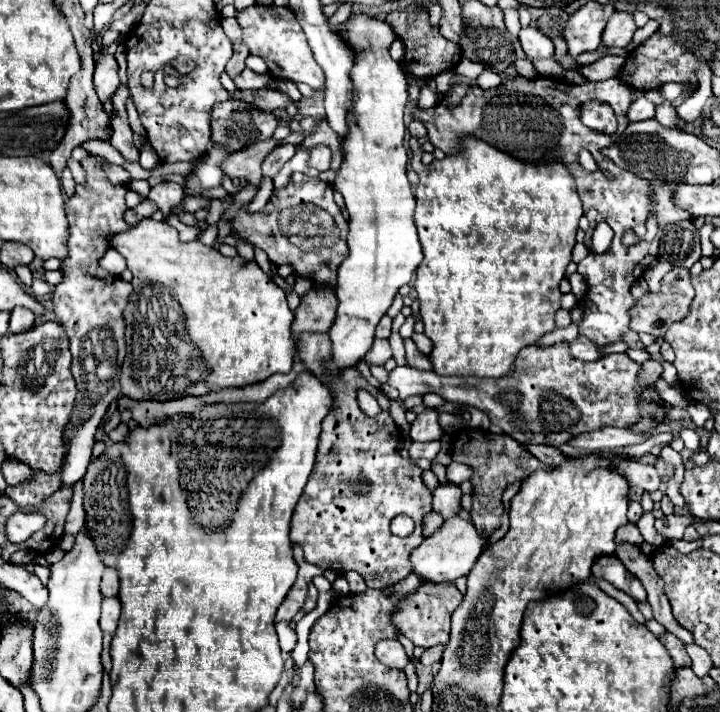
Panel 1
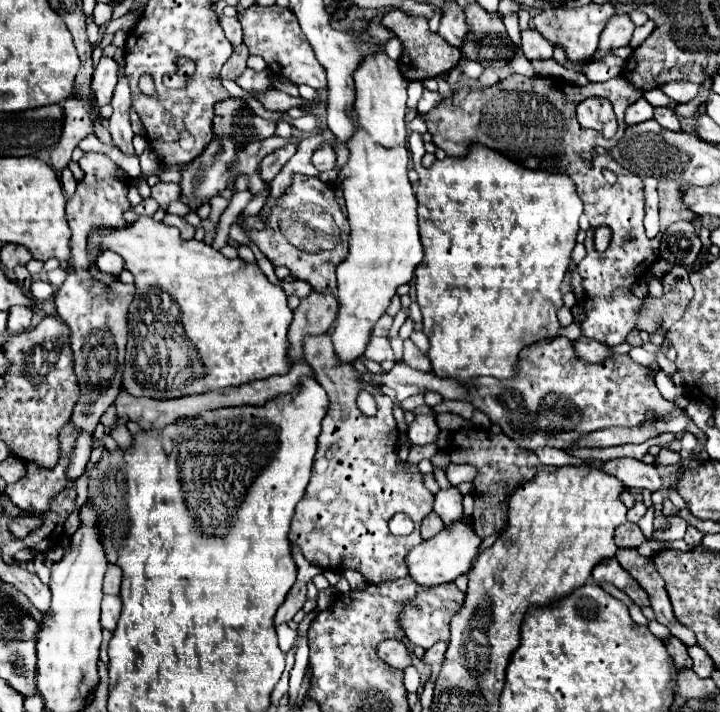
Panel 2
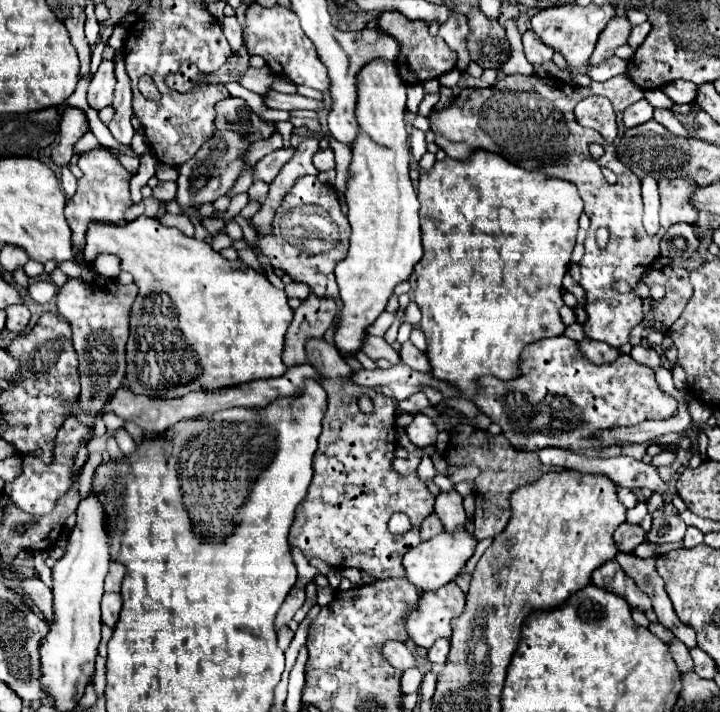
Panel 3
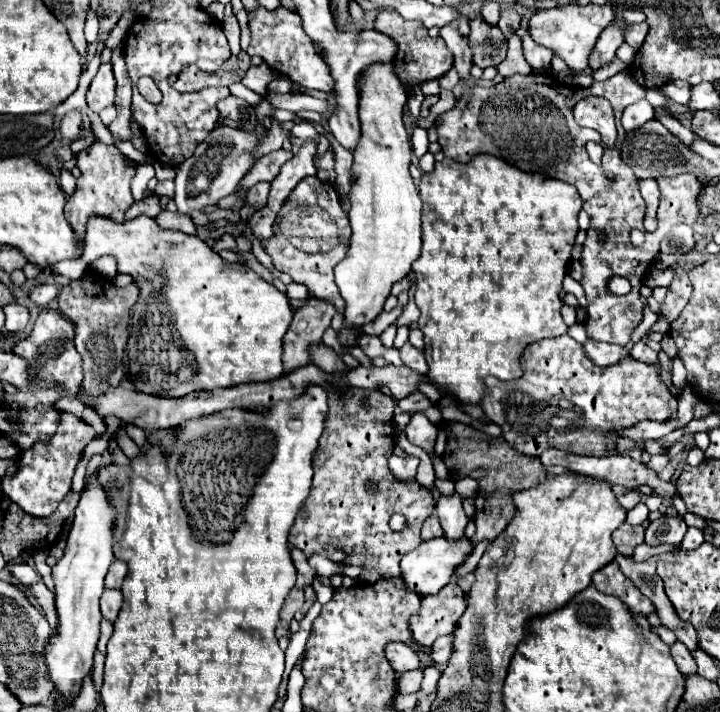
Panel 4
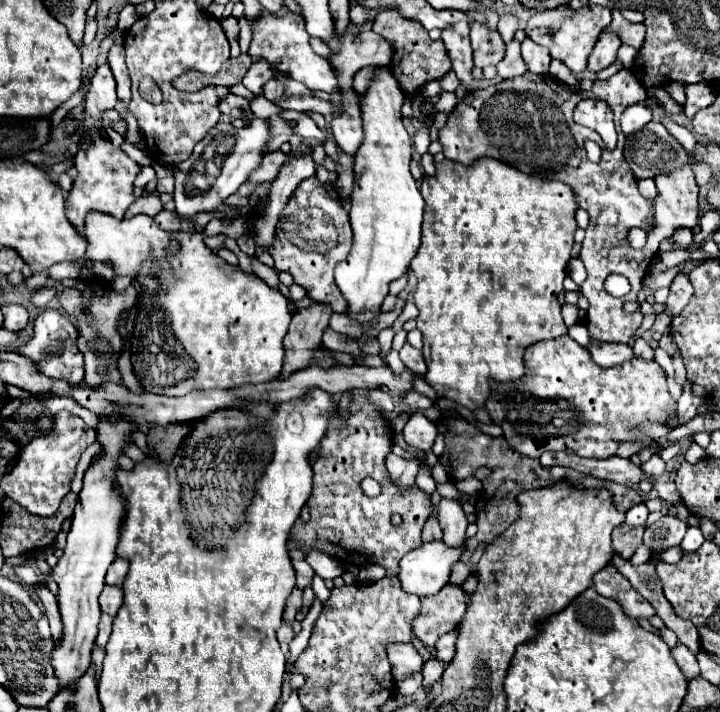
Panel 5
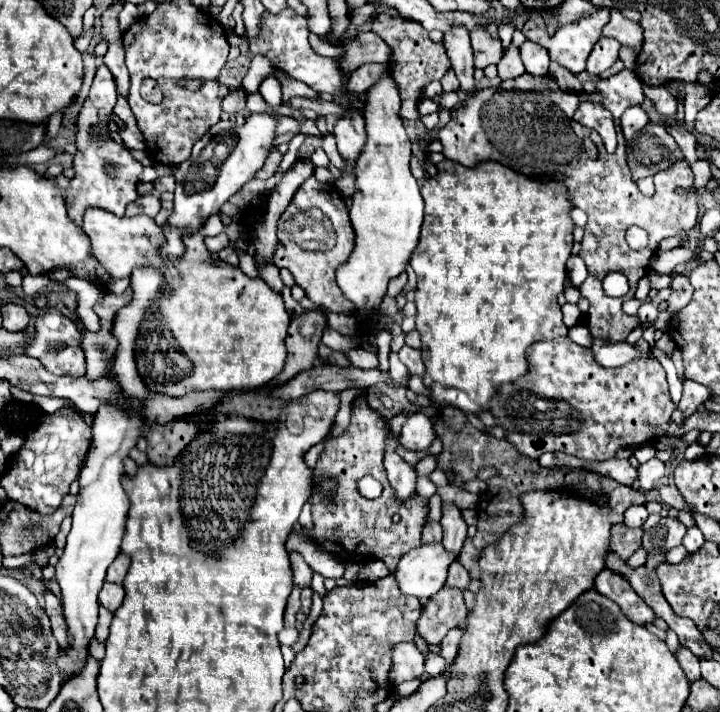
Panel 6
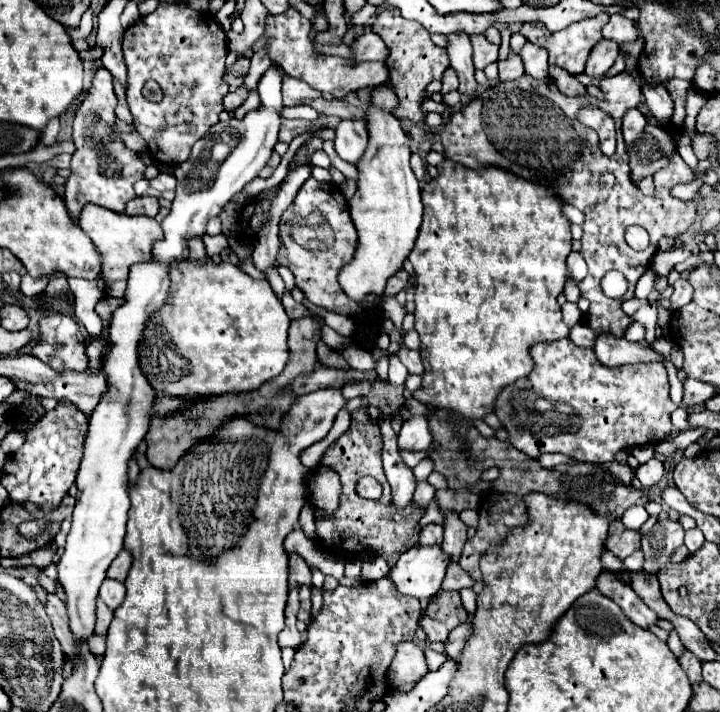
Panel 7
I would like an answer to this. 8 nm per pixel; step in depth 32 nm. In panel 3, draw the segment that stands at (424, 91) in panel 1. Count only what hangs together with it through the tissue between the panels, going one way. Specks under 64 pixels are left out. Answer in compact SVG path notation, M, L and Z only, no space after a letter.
M439 93L425 94L419 105L418 114L427 117L440 99Z

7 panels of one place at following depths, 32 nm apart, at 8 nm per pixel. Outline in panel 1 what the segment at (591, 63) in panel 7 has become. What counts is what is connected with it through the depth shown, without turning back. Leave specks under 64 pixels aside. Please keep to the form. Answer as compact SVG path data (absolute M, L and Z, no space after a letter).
M614 12L602 32L602 46L628 46L636 24L632 14L628 12Z

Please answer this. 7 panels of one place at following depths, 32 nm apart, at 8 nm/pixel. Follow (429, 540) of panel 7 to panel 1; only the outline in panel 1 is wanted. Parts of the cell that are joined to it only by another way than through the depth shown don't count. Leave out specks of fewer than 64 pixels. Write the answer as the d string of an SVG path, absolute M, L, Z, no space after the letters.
M438 512L426 514L426 516L424 516L424 522L422 522L422 534L424 534L424 538L428 538L428 536L432 536L436 530L440 530L442 524L444 524L444 520L440 518Z

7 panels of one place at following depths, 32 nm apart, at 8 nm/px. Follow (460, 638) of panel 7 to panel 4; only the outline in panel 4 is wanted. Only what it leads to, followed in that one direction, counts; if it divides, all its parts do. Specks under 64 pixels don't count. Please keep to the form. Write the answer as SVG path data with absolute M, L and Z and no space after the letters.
M453 634L438 638L436 644L432 646L432 654L430 654L432 660L434 660L436 664L440 664L440 666L448 664L448 660L450 660L450 656L452 656L452 645Z

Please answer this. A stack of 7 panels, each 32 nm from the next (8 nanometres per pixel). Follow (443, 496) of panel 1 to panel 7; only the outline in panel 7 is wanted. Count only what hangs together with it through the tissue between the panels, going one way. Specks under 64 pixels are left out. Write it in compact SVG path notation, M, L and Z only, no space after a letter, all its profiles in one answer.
M448 514L446 526L444 526L442 550L444 550L444 554L448 554L450 564L460 560L464 544L466 544L466 524L458 518L458 514Z

